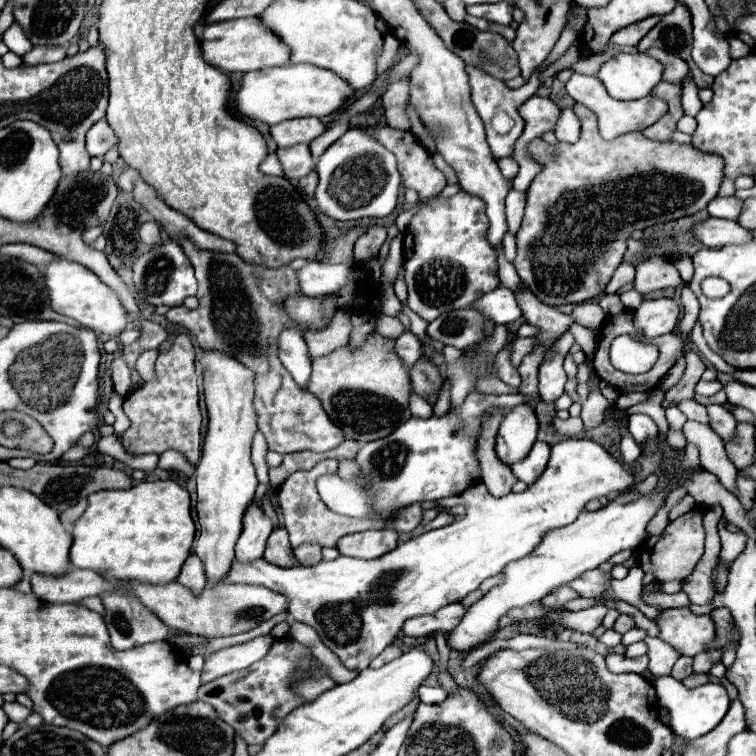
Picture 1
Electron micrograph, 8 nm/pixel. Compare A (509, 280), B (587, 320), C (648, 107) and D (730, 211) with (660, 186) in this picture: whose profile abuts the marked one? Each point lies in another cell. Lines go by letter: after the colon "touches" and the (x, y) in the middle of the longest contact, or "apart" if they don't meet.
A: touches (518, 275)
B: touches (585, 301)
C: touches (597, 124)
D: touches (710, 200)

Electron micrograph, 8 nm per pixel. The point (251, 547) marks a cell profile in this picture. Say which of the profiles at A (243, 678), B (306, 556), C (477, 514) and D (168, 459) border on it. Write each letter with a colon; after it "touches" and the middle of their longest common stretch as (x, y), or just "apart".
A: apart
B: apart
C: touches (248, 562)
D: apart

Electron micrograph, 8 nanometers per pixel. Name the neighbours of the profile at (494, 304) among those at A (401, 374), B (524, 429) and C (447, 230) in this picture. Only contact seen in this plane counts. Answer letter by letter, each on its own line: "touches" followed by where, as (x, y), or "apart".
A: apart
B: apart
C: touches (484, 294)

